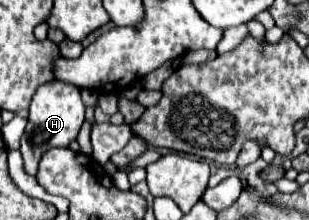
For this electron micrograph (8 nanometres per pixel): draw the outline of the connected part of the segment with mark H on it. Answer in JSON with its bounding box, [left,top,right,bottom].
[22,80,84,176]

